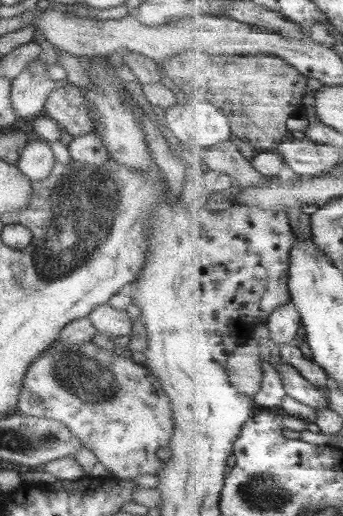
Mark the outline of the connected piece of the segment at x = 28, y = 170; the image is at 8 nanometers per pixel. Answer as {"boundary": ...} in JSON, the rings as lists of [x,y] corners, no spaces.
{"boundary":[[[30,140],[25,146],[20,151],[16,167],[32,182],[46,179],[56,163],[51,143],[46,140]]]}

